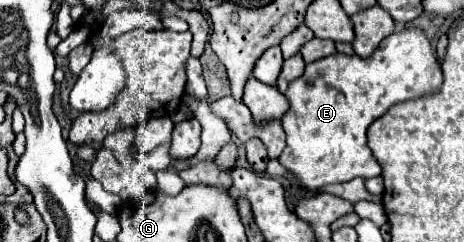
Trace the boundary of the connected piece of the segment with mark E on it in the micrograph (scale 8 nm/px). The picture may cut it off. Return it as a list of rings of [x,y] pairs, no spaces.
[[[402,29],[382,39],[380,47],[366,59],[358,55],[342,55],[334,53],[332,57],[318,59],[316,63],[306,65],[306,71],[300,79],[292,81],[286,99],[290,109],[280,119],[286,131],[286,147],[278,157],[280,165],[288,169],[300,187],[310,193],[316,193],[320,187],[328,183],[344,183],[356,177],[370,179],[380,175],[380,165],[376,163],[372,151],[366,145],[366,129],[372,121],[382,117],[392,105],[404,103],[408,99],[418,99],[432,95],[442,85],[442,69],[432,51],[430,41],[420,29]]]

